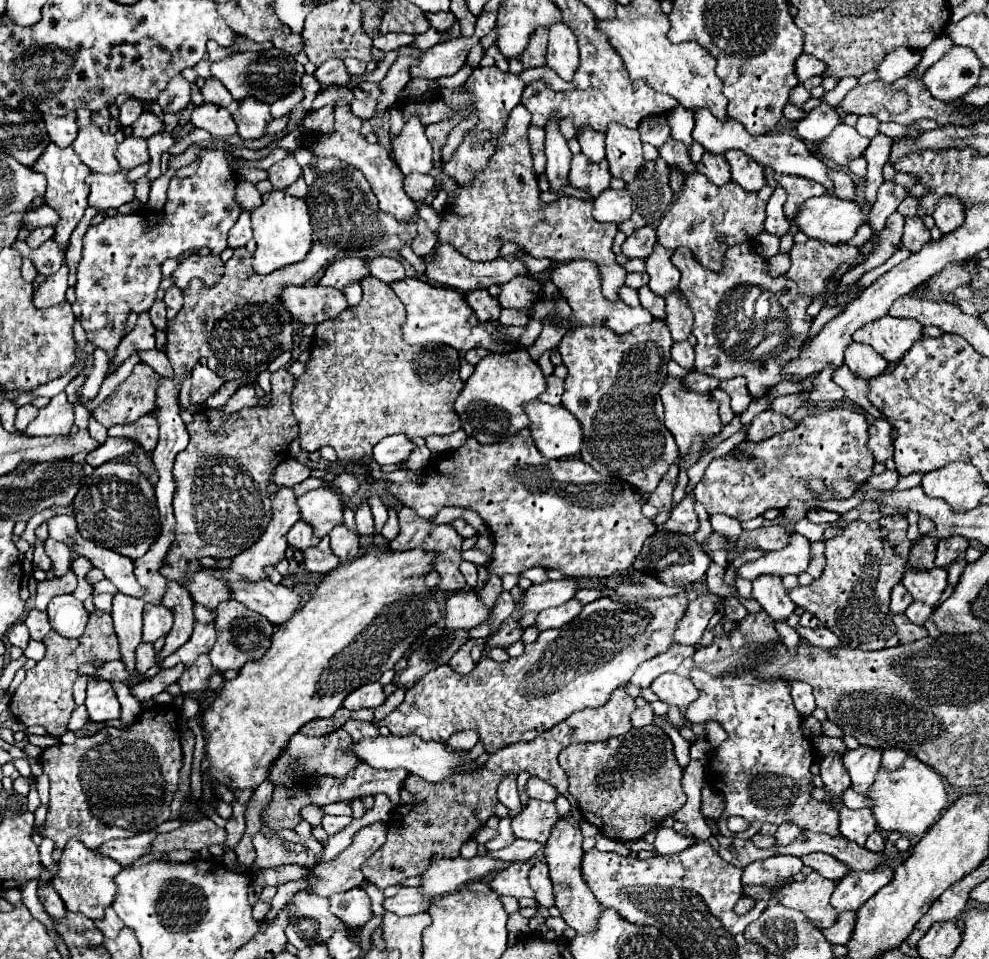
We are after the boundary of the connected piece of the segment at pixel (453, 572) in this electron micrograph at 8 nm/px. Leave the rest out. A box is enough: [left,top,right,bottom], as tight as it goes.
[390,507,466,591]

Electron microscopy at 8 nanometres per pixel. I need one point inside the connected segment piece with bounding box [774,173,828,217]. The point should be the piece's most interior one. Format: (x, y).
(799, 189)

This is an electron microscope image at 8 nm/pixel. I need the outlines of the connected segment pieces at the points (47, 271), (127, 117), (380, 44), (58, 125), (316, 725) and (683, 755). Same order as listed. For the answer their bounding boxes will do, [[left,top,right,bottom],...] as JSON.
[[14,239,64,277],[120,99,144,127],[374,33,414,51],[42,113,78,149],[300,709,374,737],[656,717,690,769]]

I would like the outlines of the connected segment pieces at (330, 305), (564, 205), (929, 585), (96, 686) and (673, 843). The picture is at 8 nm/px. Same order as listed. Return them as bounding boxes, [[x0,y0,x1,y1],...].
[[280,285,348,325],[436,105,626,301],[902,567,948,607],[86,675,120,723],[654,827,696,853]]

